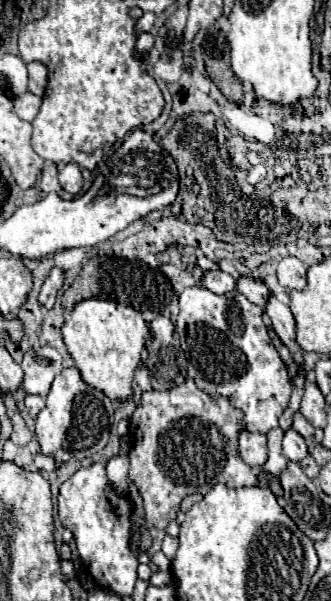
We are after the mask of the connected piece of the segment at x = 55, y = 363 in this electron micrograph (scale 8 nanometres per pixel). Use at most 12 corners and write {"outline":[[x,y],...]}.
{"outline":[[56,348],[28,350],[22,358],[28,394],[46,396],[62,372]]}

